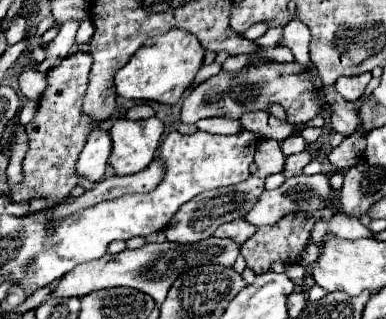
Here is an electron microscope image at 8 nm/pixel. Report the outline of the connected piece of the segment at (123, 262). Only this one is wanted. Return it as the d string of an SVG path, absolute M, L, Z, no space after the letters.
M210 237L194 245L178 245L178 243L150 243L136 251L122 251L118 255L104 255L100 259L94 259L92 263L80 263L80 267L74 267L64 275L64 279L58 281L56 289L50 293L50 299L54 297L84 297L98 289L112 289L112 287L132 287L146 295L150 295L156 303L162 303L166 299L168 289L176 281L180 273L184 273L188 267L206 265L206 263L218 263L232 267L236 257L240 253L240 245L232 243L232 239L218 239Z

